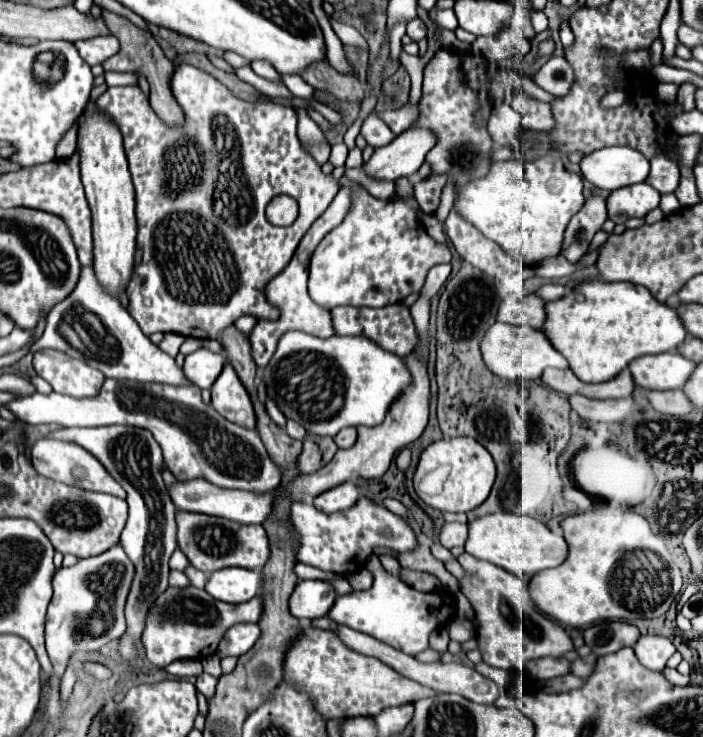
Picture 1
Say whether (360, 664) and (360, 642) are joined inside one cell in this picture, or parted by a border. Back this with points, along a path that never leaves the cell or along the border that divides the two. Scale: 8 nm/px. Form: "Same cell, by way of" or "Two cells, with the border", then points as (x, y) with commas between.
Two cells, with the border (333, 632), (349, 649), (369, 657), (376, 657), (385, 665), (391, 667), (391, 669), (394, 669), (399, 675), (404, 675), (435, 691)

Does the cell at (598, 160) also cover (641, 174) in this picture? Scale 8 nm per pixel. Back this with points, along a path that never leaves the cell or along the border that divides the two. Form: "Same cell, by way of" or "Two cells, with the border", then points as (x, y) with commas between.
Same cell, by way of (619, 160)

